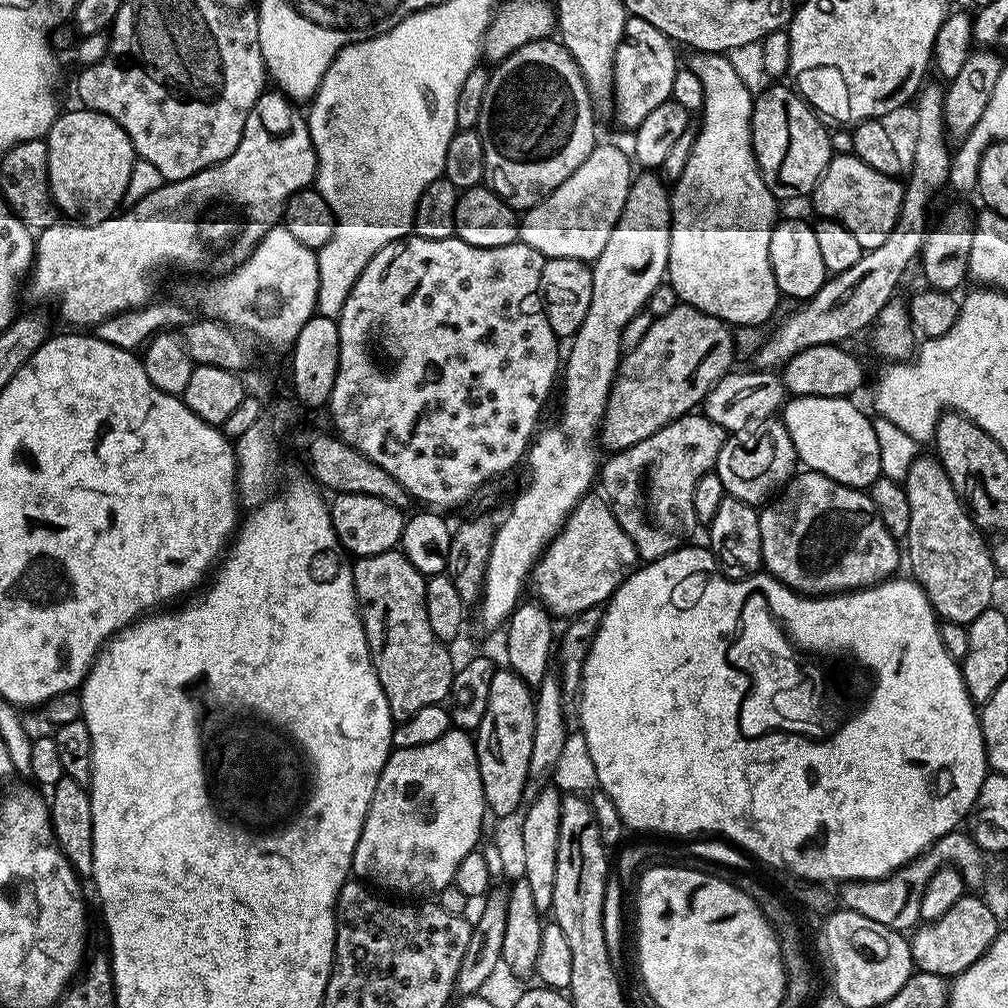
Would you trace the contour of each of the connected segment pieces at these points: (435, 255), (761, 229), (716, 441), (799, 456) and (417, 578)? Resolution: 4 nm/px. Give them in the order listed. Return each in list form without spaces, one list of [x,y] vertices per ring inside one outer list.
[[[409,234],[402,240],[390,242],[382,250],[378,250],[373,256],[368,258],[366,270],[360,272],[360,277],[354,282],[353,289],[350,290],[349,297],[346,298],[345,305],[338,317],[340,326],[340,361],[338,362],[338,378],[334,378],[334,390],[332,397],[329,398],[326,405],[327,411],[332,411],[332,424],[335,435],[341,440],[345,440],[350,446],[354,446],[354,450],[358,450],[362,454],[366,454],[366,458],[370,458],[370,462],[378,462],[378,466],[382,466],[382,470],[386,470],[386,474],[390,474],[390,478],[394,478],[394,482],[398,482],[408,491],[409,497],[413,501],[421,500],[421,505],[431,506],[436,510],[445,510],[444,508],[452,508],[455,504],[460,504],[463,500],[468,500],[472,496],[472,492],[476,492],[483,486],[487,480],[492,480],[495,476],[500,476],[503,472],[508,472],[516,463],[525,459],[526,453],[538,432],[538,425],[541,423],[540,415],[544,412],[544,403],[548,400],[548,395],[552,392],[552,387],[557,387],[558,373],[562,368],[562,348],[560,352],[561,341],[557,339],[554,331],[550,328],[547,316],[544,313],[543,302],[540,298],[539,279],[542,278],[542,270],[546,257],[534,250],[530,246],[521,244],[507,244],[506,246],[498,246],[497,248],[479,248],[478,246],[470,246],[466,242],[462,242],[455,235],[448,238],[442,238],[441,241],[431,241],[429,238],[422,238],[415,234]]]
[[[705,52],[695,58],[694,70],[698,78],[702,78],[706,98],[689,160],[670,192],[672,233],[666,280],[676,291],[677,301],[723,320],[729,326],[762,324],[775,314],[782,297],[770,266],[770,234],[778,223],[778,201],[770,194],[752,152],[754,95],[738,78],[727,55]]]
[[[689,414],[662,426],[662,430],[650,434],[650,438],[634,446],[613,451],[605,464],[603,461],[598,472],[599,491],[607,500],[614,518],[618,518],[618,526],[622,526],[630,542],[634,542],[641,561],[662,558],[685,543],[688,523],[691,525],[694,520],[694,486],[698,486],[707,472],[715,469],[725,439],[725,430],[718,426],[718,422],[710,422],[710,418],[703,414]]]
[[[792,396],[782,409],[782,419],[794,442],[796,459],[807,471],[868,490],[881,476],[878,439],[870,416],[850,401],[842,396]]]
[[[399,550],[374,554],[373,556],[359,557],[359,559],[352,564],[352,577],[354,578],[354,586],[356,587],[356,606],[360,609],[360,621],[364,627],[368,649],[372,655],[372,665],[378,674],[378,682],[382,682],[382,690],[386,694],[386,702],[390,706],[390,714],[392,715],[393,721],[399,722],[410,718],[410,714],[418,714],[418,710],[422,710],[422,706],[444,704],[445,701],[447,701],[448,691],[452,685],[454,663],[452,664],[452,656],[448,653],[449,645],[436,637],[434,630],[430,630],[429,620],[426,619],[426,586],[424,585],[426,577],[418,570],[414,570],[414,566],[410,563],[410,558],[406,558],[404,553]]]

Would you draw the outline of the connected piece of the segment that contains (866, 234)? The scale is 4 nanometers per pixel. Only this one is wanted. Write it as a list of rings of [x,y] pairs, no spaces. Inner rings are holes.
[[[836,154],[816,183],[810,203],[816,207],[817,217],[837,220],[858,238],[861,249],[869,250],[882,246],[882,242],[890,238],[890,230],[894,230],[902,206],[904,189],[905,185],[897,177],[878,174],[878,170],[866,166],[857,156]]]

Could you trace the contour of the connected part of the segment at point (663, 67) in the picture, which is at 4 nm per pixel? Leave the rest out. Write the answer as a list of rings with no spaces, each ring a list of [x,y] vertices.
[[[629,15],[624,24],[624,36],[614,54],[612,75],[614,117],[622,127],[636,129],[657,106],[672,99],[674,74],[678,71],[675,50],[673,41],[662,34],[658,26],[650,26],[646,18]]]

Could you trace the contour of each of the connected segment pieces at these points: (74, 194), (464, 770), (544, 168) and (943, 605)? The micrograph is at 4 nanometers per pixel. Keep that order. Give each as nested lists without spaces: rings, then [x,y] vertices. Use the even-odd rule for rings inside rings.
[[[83,106],[77,107],[77,109],[77,112],[61,111],[48,132],[46,137],[48,142],[48,181],[57,209],[63,215],[65,212],[68,215],[65,217],[69,221],[97,224],[108,219],[123,205],[127,183],[131,178],[131,170],[133,170],[138,157],[126,130],[122,130],[122,126],[118,126],[118,122],[114,122],[114,118],[110,118],[106,114],[89,112]]]
[[[451,727],[446,734],[442,734],[442,738],[434,738],[434,742],[426,742],[426,746],[397,748],[389,754],[386,766],[382,766],[358,846],[352,855],[351,875],[377,889],[385,888],[380,890],[400,898],[439,897],[446,886],[453,884],[458,862],[462,862],[466,854],[477,851],[479,844],[476,843],[484,828],[484,816],[486,805],[482,774],[478,766],[476,742],[469,733]]]
[[[559,39],[530,42],[491,69],[478,131],[484,151],[484,174],[491,188],[509,208],[527,210],[542,202],[555,188],[562,186],[596,148],[596,116],[592,95],[574,58]]]
[[[918,455],[903,481],[910,502],[906,564],[912,567],[911,575],[922,586],[937,617],[941,621],[967,626],[978,618],[978,614],[993,607],[992,591],[998,581],[996,564],[992,560],[989,541],[984,541],[987,540],[985,533],[973,522],[946,470],[939,460],[928,456]]]

